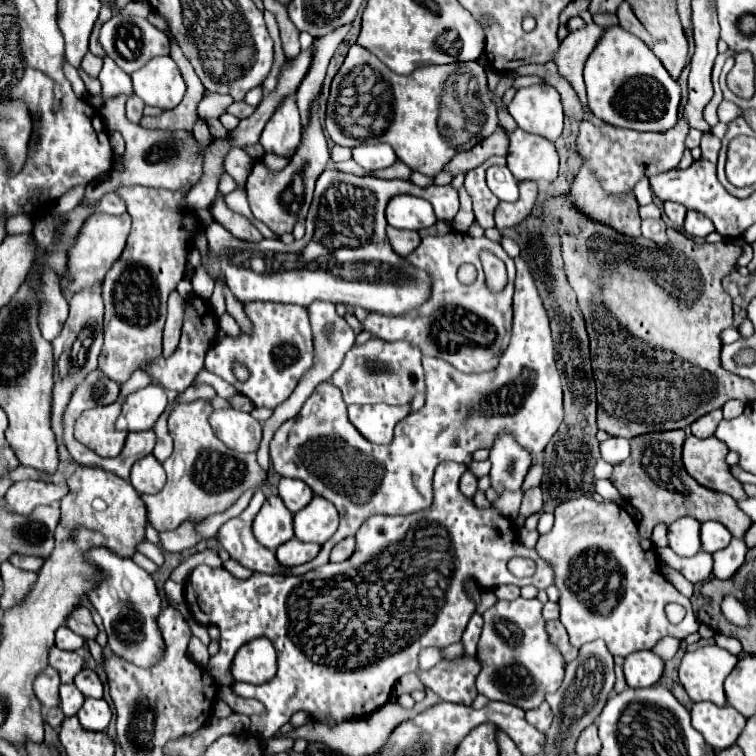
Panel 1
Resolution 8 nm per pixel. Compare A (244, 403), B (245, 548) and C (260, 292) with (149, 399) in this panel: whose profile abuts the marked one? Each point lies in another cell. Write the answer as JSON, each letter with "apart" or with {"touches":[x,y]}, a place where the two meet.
{"A":"apart","B":"apart","C":"apart"}

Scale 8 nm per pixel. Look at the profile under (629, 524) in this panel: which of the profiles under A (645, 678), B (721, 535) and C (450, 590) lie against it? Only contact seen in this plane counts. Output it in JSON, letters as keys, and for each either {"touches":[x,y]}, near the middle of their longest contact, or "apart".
{"A":{"touches":[637,651]},"B":"apart","C":{"touches":[547,562]}}

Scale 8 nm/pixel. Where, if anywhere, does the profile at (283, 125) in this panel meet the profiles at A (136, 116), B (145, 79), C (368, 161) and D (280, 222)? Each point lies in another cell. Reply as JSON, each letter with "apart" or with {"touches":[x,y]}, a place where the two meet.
{"A":"apart","B":"apart","C":"apart","D":{"touches":[299,143]}}

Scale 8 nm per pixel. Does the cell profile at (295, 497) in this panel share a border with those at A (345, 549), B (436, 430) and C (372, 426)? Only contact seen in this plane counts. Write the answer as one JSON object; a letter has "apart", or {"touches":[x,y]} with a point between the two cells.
{"A":"apart","B":{"touches":[306,484]},"C":"apart"}

